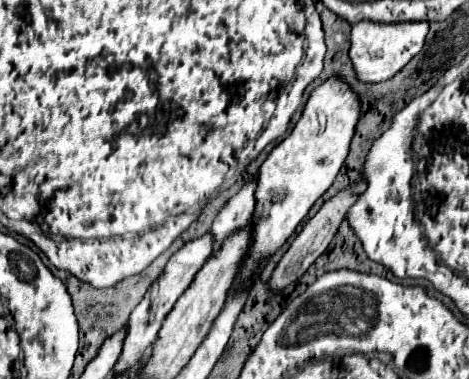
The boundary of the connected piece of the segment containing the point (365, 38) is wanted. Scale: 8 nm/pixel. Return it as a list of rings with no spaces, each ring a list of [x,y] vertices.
[[[363,21],[363,25],[355,25],[351,29],[351,47],[349,59],[353,63],[355,77],[363,83],[381,83],[391,79],[405,63],[409,63],[425,45],[429,25],[407,23],[407,25],[371,25],[371,21]]]

